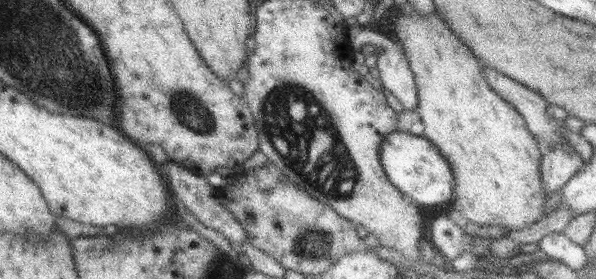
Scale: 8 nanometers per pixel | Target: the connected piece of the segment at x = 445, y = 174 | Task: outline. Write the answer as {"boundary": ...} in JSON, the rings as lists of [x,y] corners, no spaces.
{"boundary":[[[395,131],[380,145],[380,162],[388,180],[415,204],[436,206],[452,200],[455,178],[443,154],[425,136]]]}

